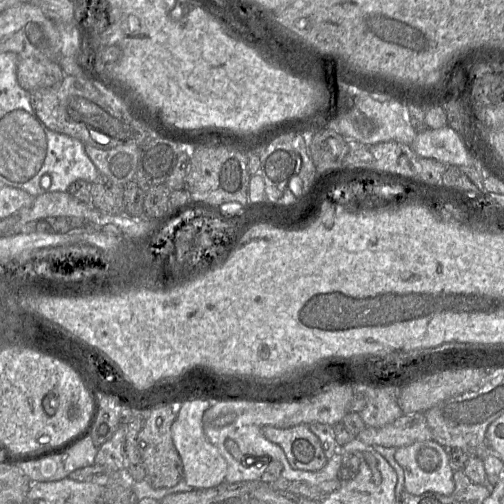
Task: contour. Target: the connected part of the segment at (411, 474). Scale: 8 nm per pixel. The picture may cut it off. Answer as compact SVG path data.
M436 440L416 441L396 449L394 458L404 472L404 490L412 495L454 491L448 449Z

